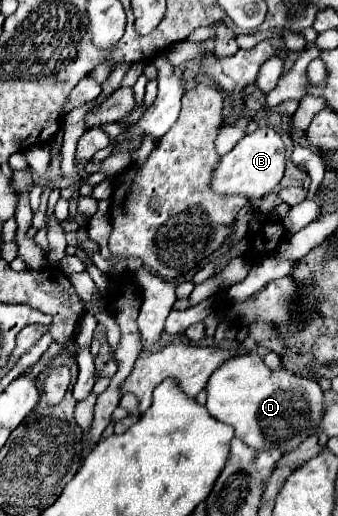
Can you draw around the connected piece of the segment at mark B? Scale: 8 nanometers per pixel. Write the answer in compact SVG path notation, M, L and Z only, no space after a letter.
M259 127L255 133L247 133L227 155L221 157L213 173L213 189L227 195L245 195L245 197L265 197L271 193L285 171L285 145L281 135L271 127Z

